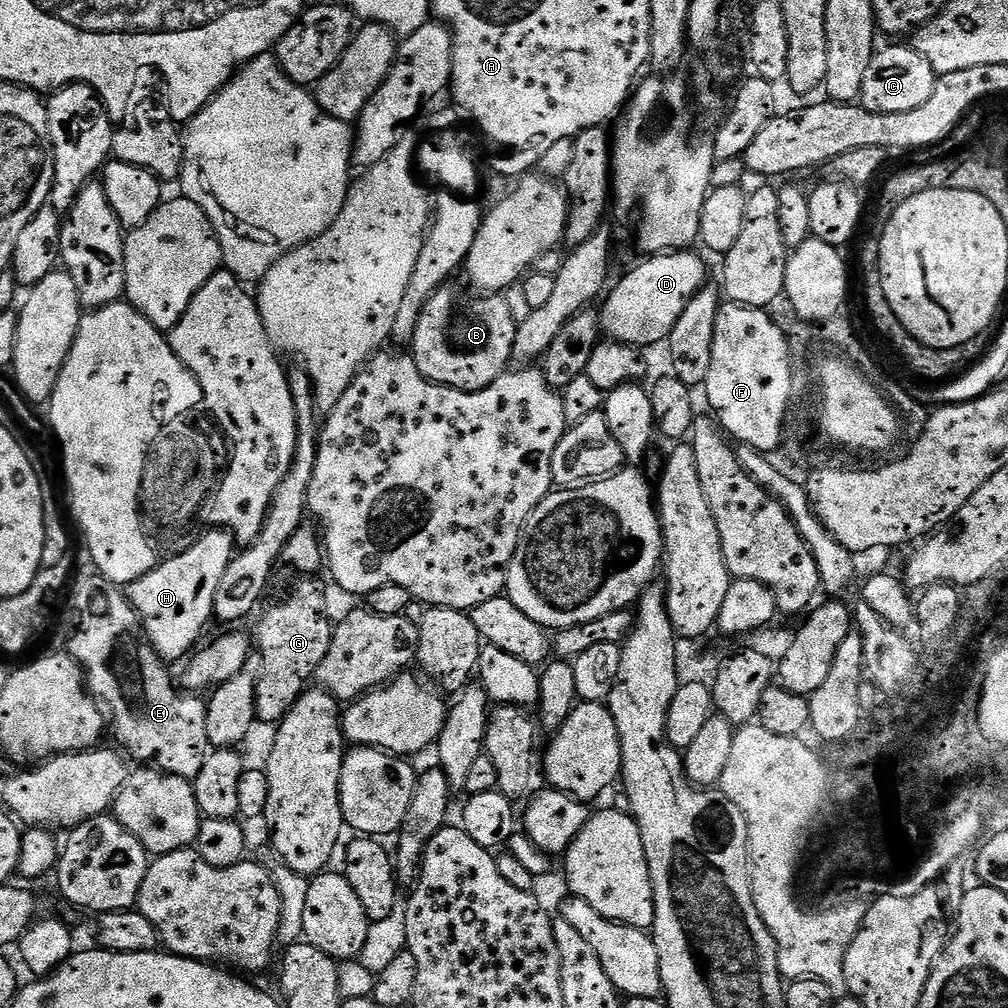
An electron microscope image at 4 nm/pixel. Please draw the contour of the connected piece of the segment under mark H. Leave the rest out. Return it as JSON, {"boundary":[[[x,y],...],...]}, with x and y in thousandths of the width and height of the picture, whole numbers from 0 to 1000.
{"boundary":[[[206,526],[195,540],[188,541],[184,548],[179,548],[168,556],[160,555],[155,563],[126,580],[125,590],[132,605],[139,611],[142,630],[163,656],[182,656],[199,638],[198,630],[206,615],[211,614],[210,602],[216,576],[220,569],[224,569],[224,562],[231,551],[229,528]]]}

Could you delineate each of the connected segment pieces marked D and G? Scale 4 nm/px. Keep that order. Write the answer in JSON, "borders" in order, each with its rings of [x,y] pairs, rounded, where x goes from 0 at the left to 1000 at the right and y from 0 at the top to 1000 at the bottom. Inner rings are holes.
{"borders":[[[[672,248],[644,253],[632,266],[625,267],[611,283],[607,282],[605,289],[598,295],[599,303],[594,303],[593,306],[598,332],[602,336],[612,337],[636,347],[643,347],[646,341],[658,342],[669,327],[673,315],[681,308],[682,302],[699,285],[701,278],[698,277],[702,274],[702,266],[698,263],[697,256],[689,254],[688,251],[687,248]]],[[[313,574],[299,575],[302,576],[279,599],[270,599],[266,604],[261,604],[262,612],[254,623],[254,631],[252,627],[258,652],[258,668],[254,678],[254,713],[259,719],[277,719],[283,708],[294,699],[296,692],[302,689],[313,662],[319,653],[323,653],[323,645],[327,645],[331,619],[325,616],[325,595],[320,585],[310,576]]]]}

